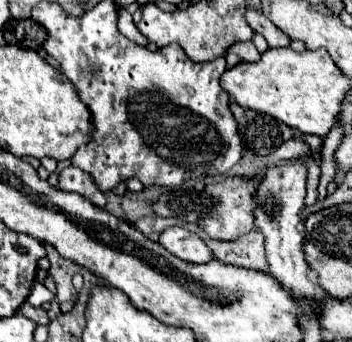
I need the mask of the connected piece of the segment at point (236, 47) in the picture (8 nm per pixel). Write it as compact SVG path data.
M239 42L239 44L233 44L233 48L229 48L229 52L225 54L225 60L229 66L235 66L239 62L255 62L259 60L259 56L261 54L253 42Z

